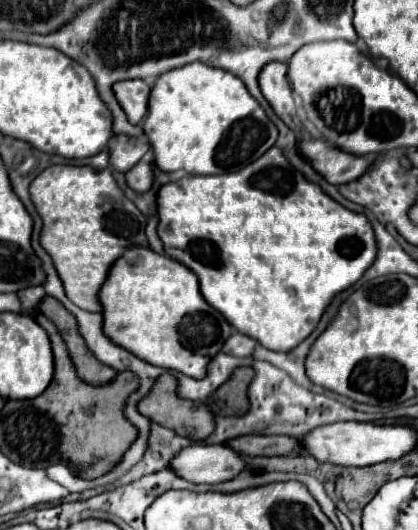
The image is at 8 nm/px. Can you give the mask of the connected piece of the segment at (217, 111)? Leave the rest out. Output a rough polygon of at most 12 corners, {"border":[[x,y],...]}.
{"border":[[232,73],[156,79],[144,117],[162,171],[220,175],[276,143]]}

